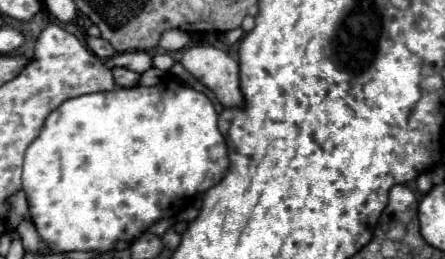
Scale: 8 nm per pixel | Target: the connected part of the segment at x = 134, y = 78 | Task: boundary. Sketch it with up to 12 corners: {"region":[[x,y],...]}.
{"region":[[124,68],[112,70],[120,88],[134,88],[140,84],[140,74]]}

